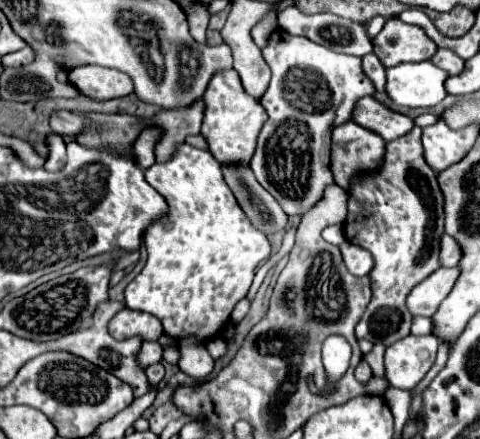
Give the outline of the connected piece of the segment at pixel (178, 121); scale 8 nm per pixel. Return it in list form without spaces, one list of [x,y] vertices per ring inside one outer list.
[[[196,99],[188,107],[166,109],[164,113],[158,113],[150,119],[150,123],[160,125],[164,129],[164,139],[160,139],[160,143],[156,145],[156,161],[168,159],[172,147],[176,147],[176,143],[184,143],[184,139],[193,147],[208,150],[207,141],[200,134],[204,109],[204,99]]]

